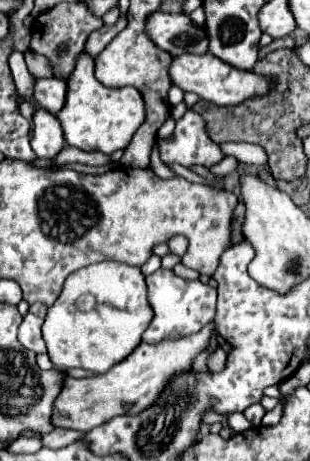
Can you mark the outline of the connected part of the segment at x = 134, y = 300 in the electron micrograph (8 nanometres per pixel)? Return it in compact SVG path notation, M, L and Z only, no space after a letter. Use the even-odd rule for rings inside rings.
M101 262L77 270L67 278L61 296L49 308L47 318L43 322L43 340L47 342L47 352L55 368L85 368L97 374L105 374L141 344L141 336L147 330L151 318L153 310L147 302L147 286L141 270L121 262Z

